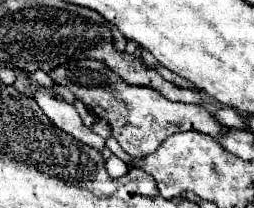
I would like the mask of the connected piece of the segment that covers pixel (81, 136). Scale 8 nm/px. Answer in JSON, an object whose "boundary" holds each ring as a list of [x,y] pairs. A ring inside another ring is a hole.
{"boundary":[[[37,92],[33,98],[37,100],[39,108],[45,112],[45,116],[47,116],[57,128],[61,128],[63,132],[71,134],[75,140],[79,140],[79,142],[83,142],[83,144],[99,150],[99,152],[105,148],[105,140],[103,140],[101,136],[97,136],[91,128],[87,128],[87,126],[83,124],[83,120],[79,118],[77,110],[75,110],[69,102],[59,100],[59,98],[55,98],[55,96],[49,96],[49,94],[45,94],[45,92]]]}

